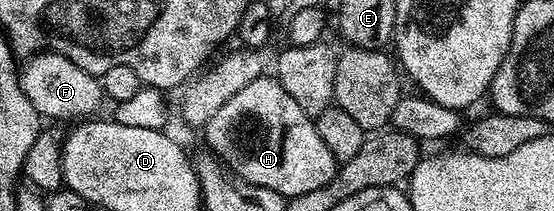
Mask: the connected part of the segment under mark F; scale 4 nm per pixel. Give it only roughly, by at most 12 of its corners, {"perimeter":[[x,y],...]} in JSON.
{"perimeter":[[61,53],[27,58],[22,91],[44,119],[84,119],[101,82]]}

